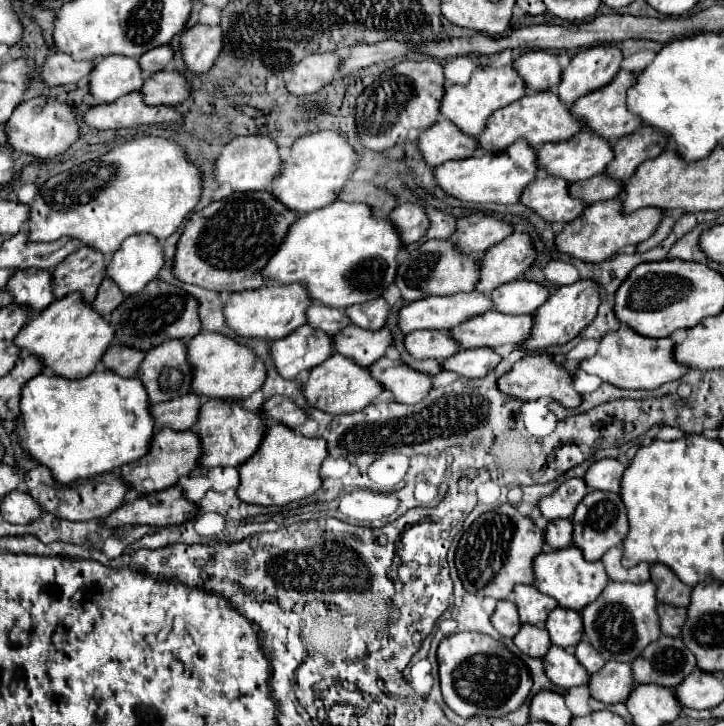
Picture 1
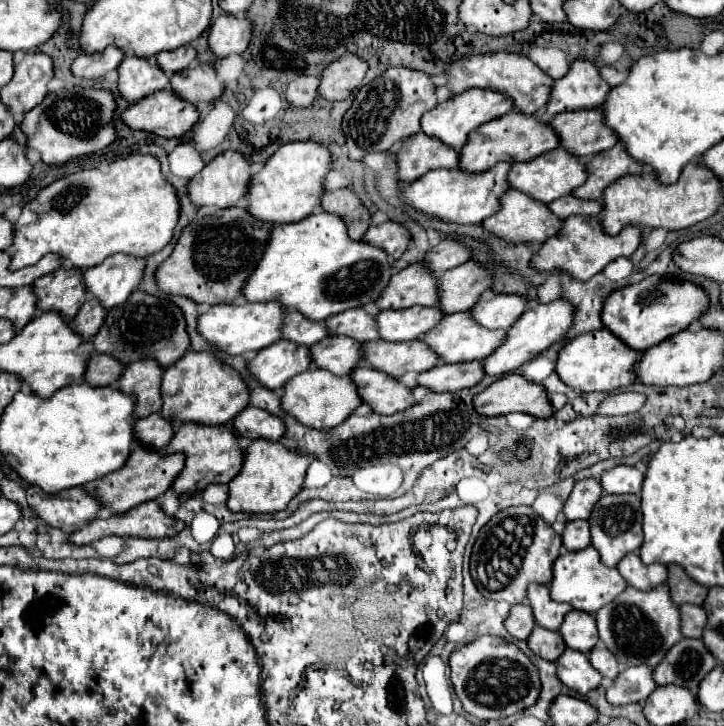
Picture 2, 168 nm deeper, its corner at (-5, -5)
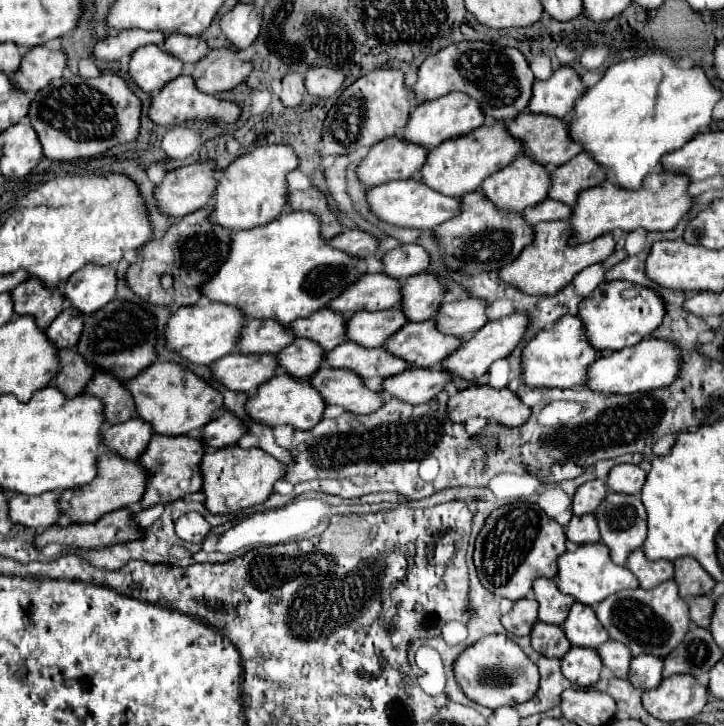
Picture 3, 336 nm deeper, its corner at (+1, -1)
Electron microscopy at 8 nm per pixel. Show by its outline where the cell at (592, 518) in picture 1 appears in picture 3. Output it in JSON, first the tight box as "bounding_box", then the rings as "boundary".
{"bounding_box":[594,491,646,565],"boundary":[[[610,491],[600,503],[600,507],[594,511],[594,517],[600,527],[600,541],[610,549],[610,559],[616,565],[624,565],[628,553],[640,549],[646,539],[646,511],[640,497]]]}

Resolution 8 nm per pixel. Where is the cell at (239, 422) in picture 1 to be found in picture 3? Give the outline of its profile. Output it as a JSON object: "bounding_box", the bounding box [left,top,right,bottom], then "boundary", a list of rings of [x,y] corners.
{"bounding_box":[140,435,204,507],"boundary":[[[154,435],[148,443],[148,449],[142,453],[140,463],[146,471],[150,471],[148,487],[142,497],[142,507],[150,507],[156,503],[170,503],[176,499],[182,499],[184,495],[190,495],[194,491],[202,491],[204,477],[200,471],[200,463],[204,457],[204,441],[200,437],[188,437],[188,435]]]}

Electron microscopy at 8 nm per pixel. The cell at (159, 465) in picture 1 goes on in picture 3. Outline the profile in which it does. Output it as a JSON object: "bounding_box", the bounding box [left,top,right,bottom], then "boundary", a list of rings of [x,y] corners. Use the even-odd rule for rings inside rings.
{"bounding_box":[60,449,148,523],"boundary":[[[104,449],[100,453],[98,459],[98,475],[92,483],[84,485],[84,487],[74,487],[68,491],[60,493],[60,509],[72,517],[74,523],[92,523],[96,519],[100,519],[102,515],[122,509],[122,507],[130,507],[134,503],[138,503],[146,491],[148,485],[148,471],[136,463],[136,461],[128,461],[120,455],[116,455],[114,451]],[[100,507],[106,507],[100,511]]]}

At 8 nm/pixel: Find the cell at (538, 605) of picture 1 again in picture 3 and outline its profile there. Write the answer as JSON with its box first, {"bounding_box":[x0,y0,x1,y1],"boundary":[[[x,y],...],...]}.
{"bounding_box":[532,579,574,625],"boundary":[[[536,579],[532,583],[532,591],[536,595],[536,601],[540,603],[538,619],[552,625],[562,625],[568,617],[568,611],[574,603],[570,595],[564,595],[558,591],[554,579]]]}

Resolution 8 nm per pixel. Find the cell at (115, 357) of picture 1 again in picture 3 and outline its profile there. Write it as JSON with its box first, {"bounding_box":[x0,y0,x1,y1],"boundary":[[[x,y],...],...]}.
{"bounding_box":[56,349,96,397],"boundary":[[[64,349],[58,355],[60,355],[60,371],[56,375],[56,387],[68,397],[84,393],[86,385],[96,373],[94,367],[84,363],[84,357],[76,349]]]}

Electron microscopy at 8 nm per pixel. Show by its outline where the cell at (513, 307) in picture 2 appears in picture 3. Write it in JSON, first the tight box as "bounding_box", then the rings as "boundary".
{"bounding_box":[434,297,488,337],"boundary":[[[468,297],[464,301],[442,303],[434,317],[436,317],[440,331],[448,335],[468,337],[468,335],[474,335],[488,321],[486,307],[488,303],[484,299]]]}

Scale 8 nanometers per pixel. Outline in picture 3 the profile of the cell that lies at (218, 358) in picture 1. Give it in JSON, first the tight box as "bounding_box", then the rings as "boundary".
{"bounding_box":[126,361,224,435],"boundary":[[[156,361],[148,369],[144,369],[140,375],[130,379],[126,383],[126,389],[136,399],[138,415],[152,423],[154,433],[160,435],[194,435],[204,425],[208,425],[214,415],[222,409],[220,403],[224,403],[224,397],[218,389],[214,389],[206,379],[192,373],[188,367],[178,363],[162,363]]]}

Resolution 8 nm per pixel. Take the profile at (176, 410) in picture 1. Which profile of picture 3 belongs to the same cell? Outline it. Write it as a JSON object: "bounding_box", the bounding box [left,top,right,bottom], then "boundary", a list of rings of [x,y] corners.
{"bounding_box":[102,417,152,461],"boundary":[[[140,417],[128,419],[118,425],[110,425],[104,429],[102,439],[118,455],[138,461],[138,457],[146,451],[148,441],[152,439],[152,425]]]}

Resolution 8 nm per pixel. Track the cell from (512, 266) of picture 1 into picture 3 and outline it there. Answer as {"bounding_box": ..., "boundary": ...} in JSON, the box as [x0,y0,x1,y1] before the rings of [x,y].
{"bounding_box":[402,273,446,321],"boundary":[[[420,273],[402,281],[402,303],[410,321],[426,321],[434,317],[444,301],[446,287],[432,273]]]}

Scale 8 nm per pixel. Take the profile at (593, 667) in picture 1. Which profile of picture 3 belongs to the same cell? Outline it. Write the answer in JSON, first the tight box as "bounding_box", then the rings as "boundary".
{"bounding_box":[596,641,632,679],"boundary":[[[606,641],[596,651],[598,651],[600,659],[602,659],[602,665],[608,667],[614,673],[614,677],[626,679],[628,663],[632,659],[632,655],[630,655],[630,651],[628,651],[626,645],[622,645],[618,641]]]}

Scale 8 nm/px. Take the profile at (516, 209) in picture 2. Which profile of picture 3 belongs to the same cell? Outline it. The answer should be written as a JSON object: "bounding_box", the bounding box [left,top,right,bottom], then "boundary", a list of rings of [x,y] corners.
{"bounding_box":[432,191,534,275],"boundary":[[[472,191],[468,195],[462,195],[462,213],[436,229],[432,229],[436,235],[442,251],[444,251],[444,263],[450,269],[466,271],[468,275],[502,269],[508,263],[512,263],[528,243],[532,243],[534,227],[530,223],[524,223],[522,213],[512,211],[500,211],[494,203],[488,203],[480,191]]]}

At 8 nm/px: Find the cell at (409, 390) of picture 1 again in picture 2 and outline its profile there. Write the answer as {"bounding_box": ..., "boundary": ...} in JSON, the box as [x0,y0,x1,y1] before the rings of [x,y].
{"bounding_box":[350,365,416,415],"boundary":[[[358,365],[354,373],[350,373],[350,379],[356,385],[362,403],[370,405],[374,413],[392,415],[416,403],[412,399],[410,387],[404,387],[396,379],[390,379],[382,375],[382,371],[374,371],[372,367]]]}

